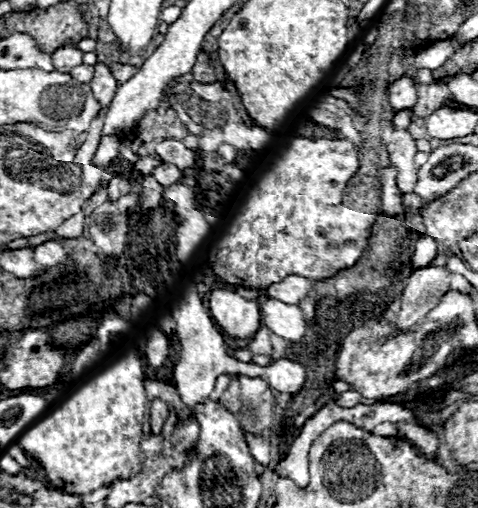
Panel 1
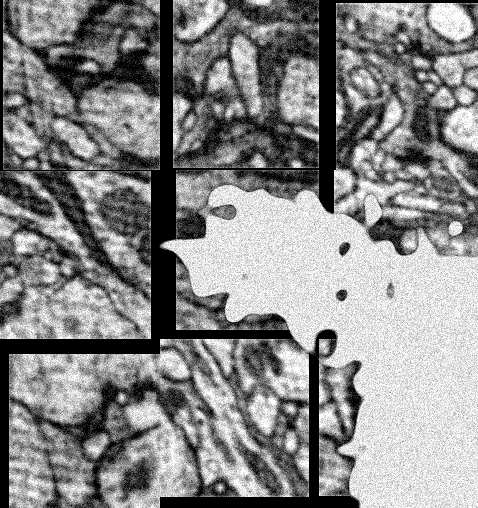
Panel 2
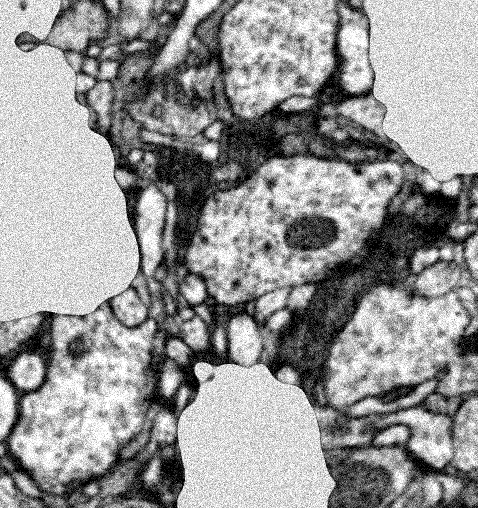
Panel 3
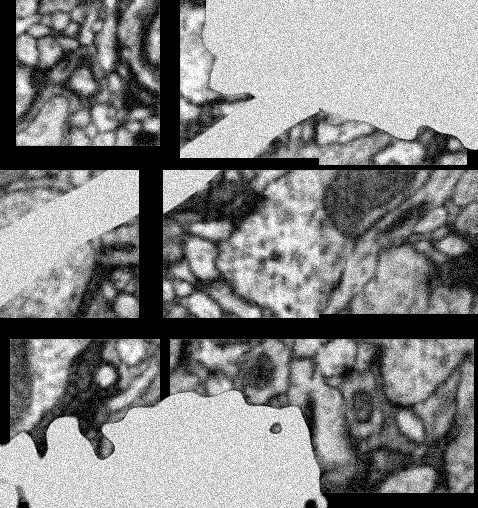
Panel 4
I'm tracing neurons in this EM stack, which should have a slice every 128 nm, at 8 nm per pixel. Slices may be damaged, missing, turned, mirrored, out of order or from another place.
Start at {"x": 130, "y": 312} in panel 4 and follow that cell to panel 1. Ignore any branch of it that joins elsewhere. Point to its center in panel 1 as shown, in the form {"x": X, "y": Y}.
{"x": 205, "y": 352}

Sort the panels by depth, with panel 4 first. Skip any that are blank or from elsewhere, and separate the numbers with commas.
4, 2, 3, 1

